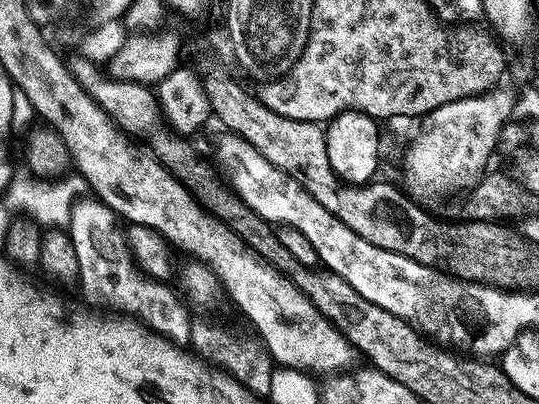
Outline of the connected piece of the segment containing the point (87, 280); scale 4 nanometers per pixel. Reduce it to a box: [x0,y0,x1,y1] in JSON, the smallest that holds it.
[69,198,193,346]

